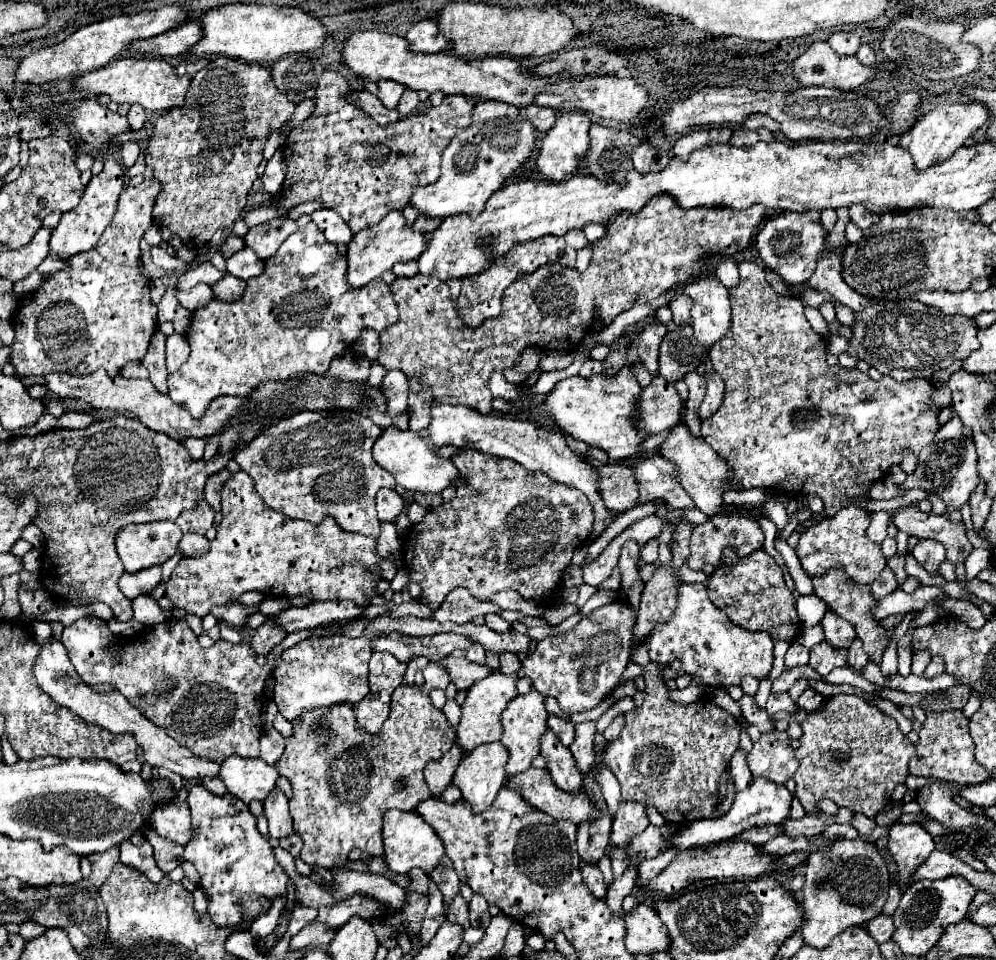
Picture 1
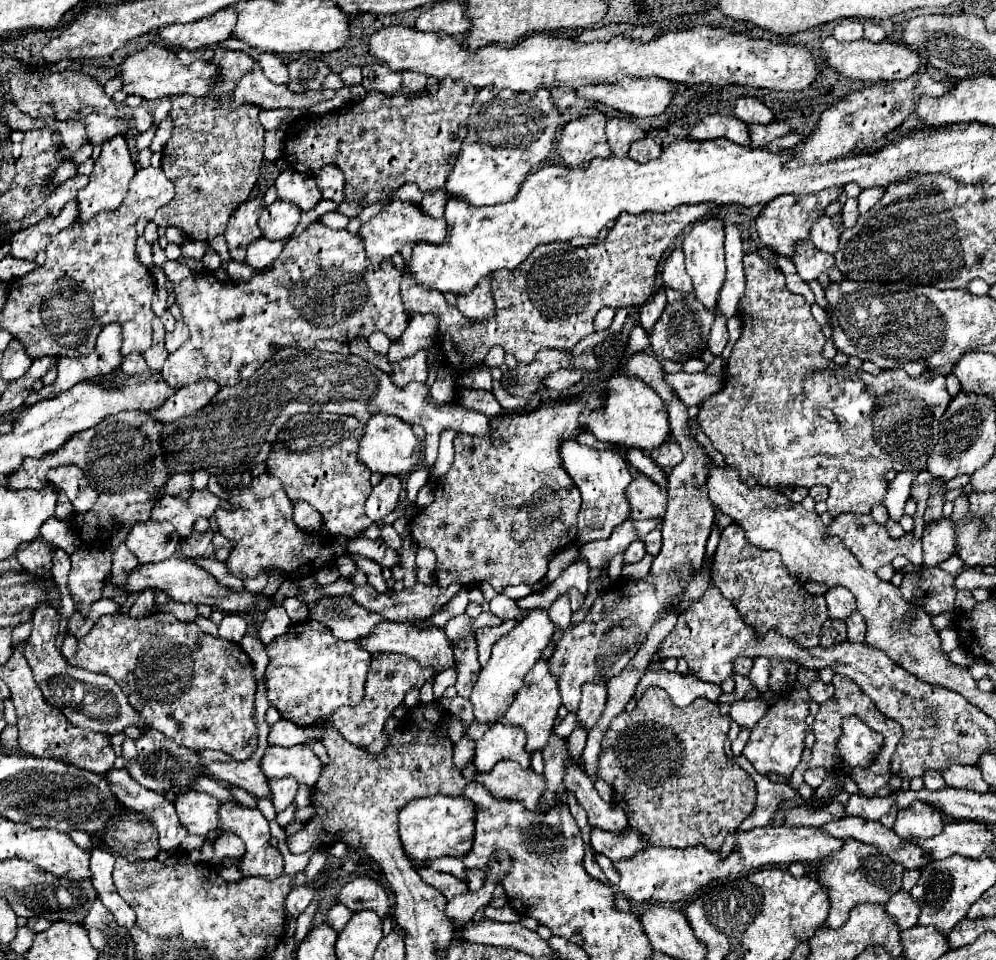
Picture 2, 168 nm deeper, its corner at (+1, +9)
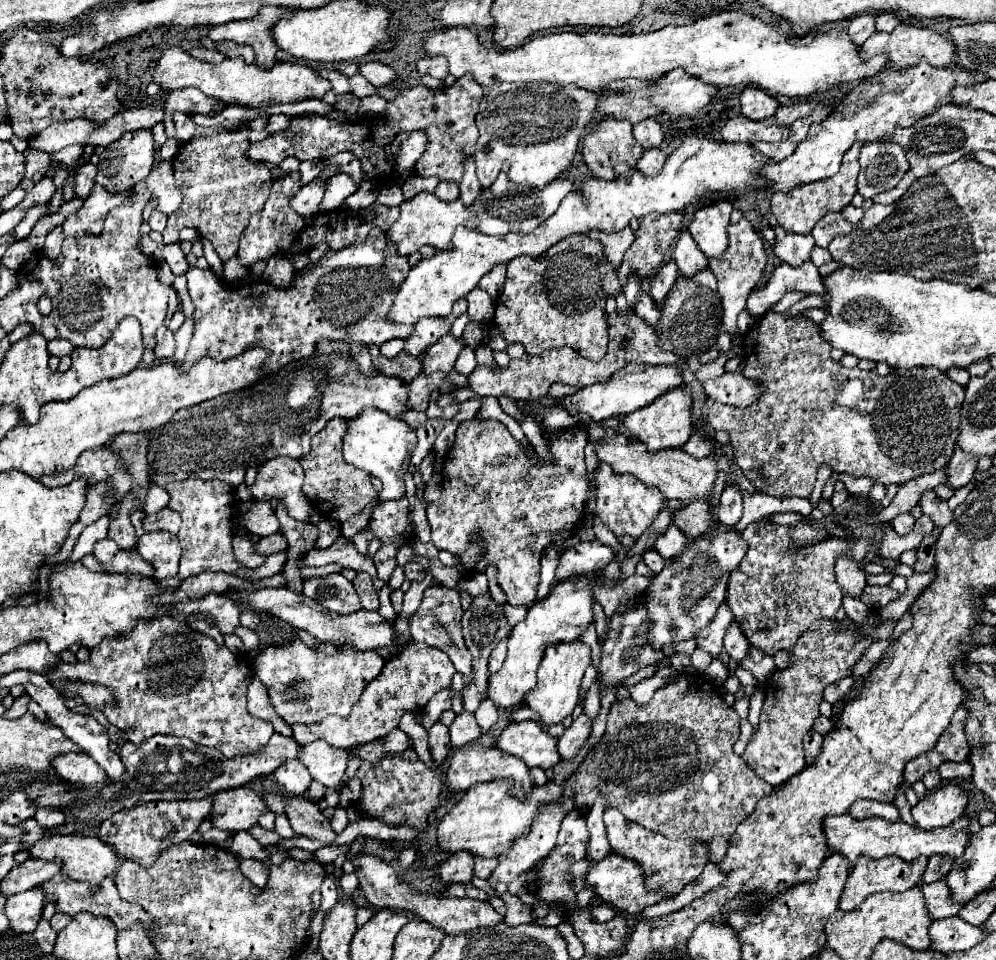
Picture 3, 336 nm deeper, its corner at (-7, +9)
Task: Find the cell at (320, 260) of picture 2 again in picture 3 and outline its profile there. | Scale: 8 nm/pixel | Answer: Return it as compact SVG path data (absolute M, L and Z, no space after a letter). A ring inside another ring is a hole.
M382 230L360 244L342 250L326 250L320 262L298 270L286 288L270 286L266 280L254 280L232 288L218 280L210 268L190 268L186 278L194 304L196 330L186 360L176 362L174 366L188 372L204 356L226 360L240 356L258 344L270 352L262 364L262 372L276 372L294 358L314 354L318 338L378 346L392 338L408 340L414 326L396 324L388 316L408 270L408 256L394 252L394 246L386 240Z

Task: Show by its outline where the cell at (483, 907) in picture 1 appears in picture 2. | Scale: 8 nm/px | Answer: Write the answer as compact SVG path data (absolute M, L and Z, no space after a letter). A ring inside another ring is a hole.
M466 870L468 872L468 880L466 880L466 884L468 884L468 890L470 892L476 892L476 890L480 890L482 888L482 884L484 884L484 872L482 870Z

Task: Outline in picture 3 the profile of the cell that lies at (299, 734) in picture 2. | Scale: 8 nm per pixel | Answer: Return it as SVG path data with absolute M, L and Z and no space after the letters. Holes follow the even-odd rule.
M410 642L408 646L404 646L404 650L394 654L394 658L386 660L380 676L366 686L366 690L360 696L360 702L354 706L352 714L348 718L328 716L326 720L318 722L318 724L294 724L292 738L300 746L306 746L306 744L322 738L330 746L336 746L336 748L352 748L358 744L374 742L376 738L382 738L388 732L392 732L398 726L400 716L406 710L424 708L426 702L438 690L448 688L454 672L456 670L454 670L452 660L442 650L432 648L428 644Z

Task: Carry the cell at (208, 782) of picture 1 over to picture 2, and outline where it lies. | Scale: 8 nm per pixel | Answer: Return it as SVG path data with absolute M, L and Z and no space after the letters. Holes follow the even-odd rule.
M232 788L232 792L234 792L236 800L238 800L242 806L246 806L246 808L256 808L256 806L258 806L258 798L252 796L252 794L248 794L246 790L242 790L242 788Z

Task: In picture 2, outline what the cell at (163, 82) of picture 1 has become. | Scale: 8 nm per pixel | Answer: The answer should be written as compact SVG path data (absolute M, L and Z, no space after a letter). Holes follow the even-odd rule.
M150 44L142 52L130 56L120 66L120 78L124 82L122 90L126 94L138 94L146 100L162 100L162 98L170 98L178 94L190 94L190 96L204 98L212 92L214 84L220 80L220 70L214 64L202 62L202 60L196 60L190 66L182 66L178 56L172 50L158 46L158 44Z

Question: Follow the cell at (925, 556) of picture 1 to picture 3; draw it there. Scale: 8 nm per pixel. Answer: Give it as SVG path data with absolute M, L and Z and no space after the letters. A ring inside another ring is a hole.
M954 450L954 456L950 458L950 462L944 468L946 474L948 474L946 484L952 486L954 490L966 486L976 472L976 462L978 460L970 460L970 456L962 456L962 452Z

